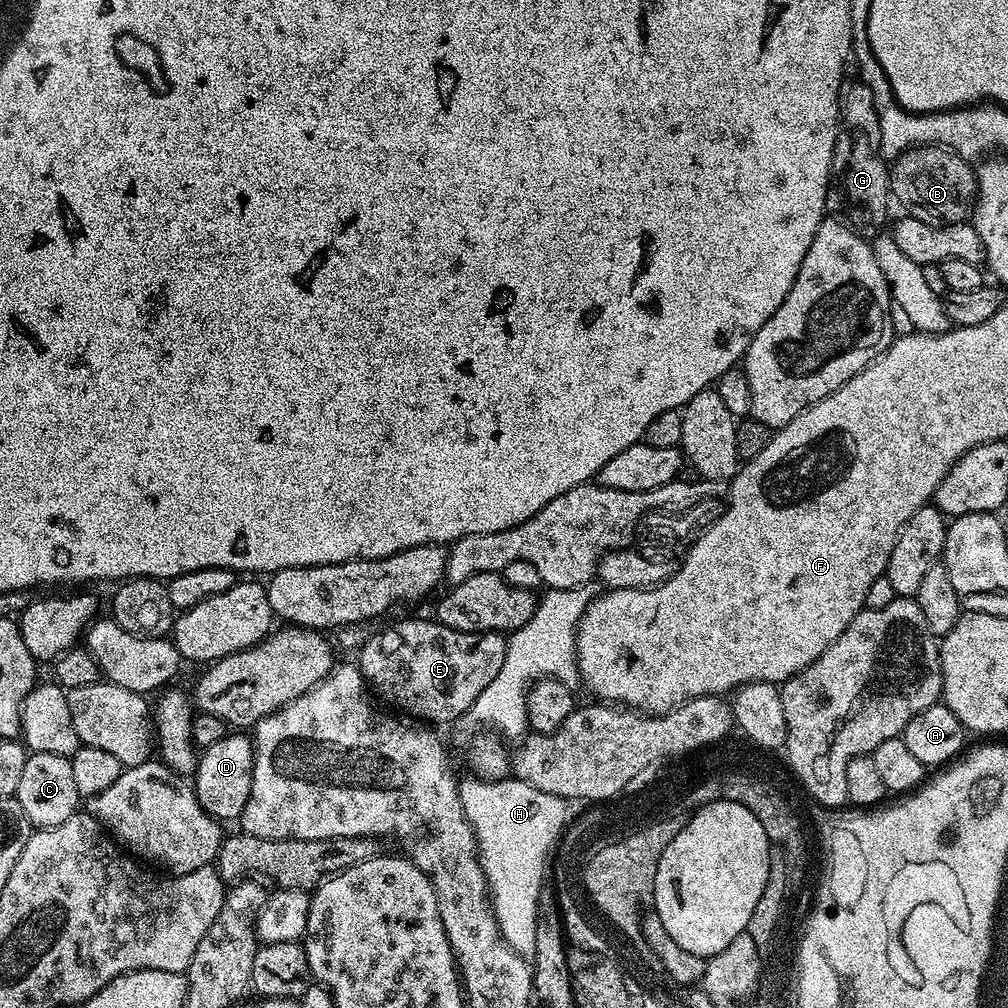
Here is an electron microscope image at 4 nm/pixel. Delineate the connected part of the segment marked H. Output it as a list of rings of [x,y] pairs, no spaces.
[[[515,778],[467,779],[459,781],[460,801],[476,835],[480,865],[488,880],[492,912],[496,915],[500,935],[515,952],[530,954],[534,950],[538,898],[545,887],[544,859],[547,856],[549,859],[565,831],[566,801]]]

